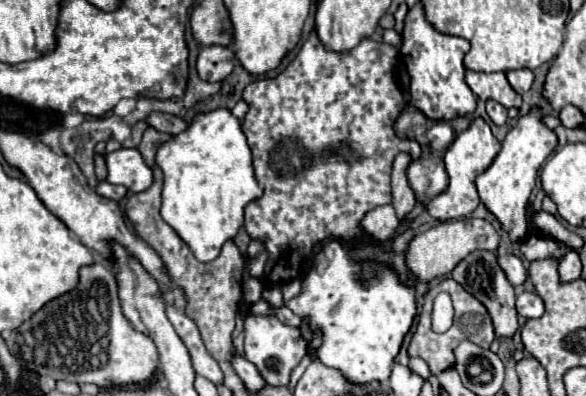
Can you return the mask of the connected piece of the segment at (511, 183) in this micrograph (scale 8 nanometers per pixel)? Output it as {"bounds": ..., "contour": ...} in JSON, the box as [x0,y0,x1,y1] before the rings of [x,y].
{"bounds":[477,107,557,243],"contour":[[[533,107],[527,115],[519,117],[517,125],[507,133],[499,155],[493,165],[477,177],[477,191],[483,205],[501,221],[503,229],[509,231],[513,243],[521,243],[527,235],[527,201],[535,187],[537,171],[557,147],[557,135],[541,121],[539,107]]]}

